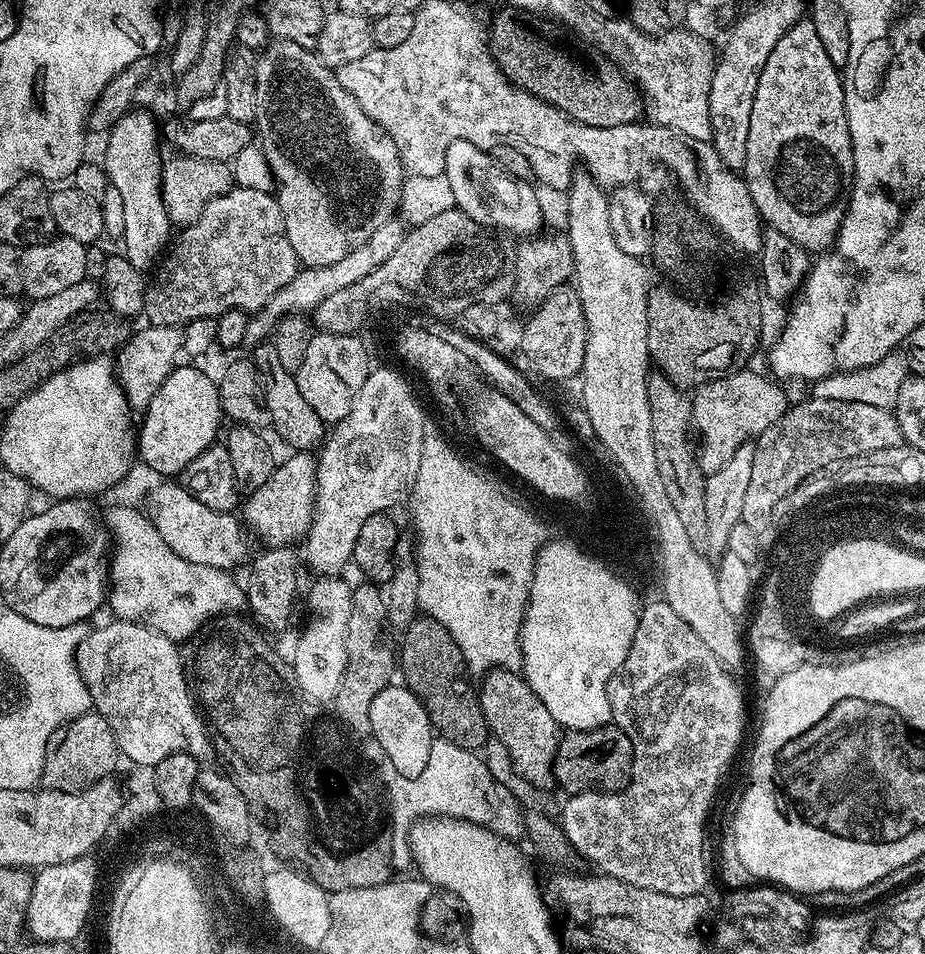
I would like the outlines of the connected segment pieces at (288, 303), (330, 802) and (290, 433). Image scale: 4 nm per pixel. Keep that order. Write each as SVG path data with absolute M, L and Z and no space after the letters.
M393 218L383 228L379 228L365 244L358 246L350 254L346 254L346 258L342 258L342 262L334 262L330 266L318 266L317 268L301 267L295 278L286 286L282 286L282 290L278 290L278 294L274 294L268 299L263 305L264 309L257 316L253 315L249 319L248 329L244 335L245 341L263 341L281 320L291 317L293 314L311 313L322 302L322 298L330 298L330 294L334 294L334 290L343 290L345 286L354 286L354 282L362 282L362 278L366 278L366 274L370 274L370 270L378 270L378 266L382 266L382 262L386 262L386 258L390 258L390 254L394 254L396 243L399 242L401 235L401 221Z
M244 614L217 616L191 640L183 641L184 675L204 717L215 755L229 764L230 775L246 798L249 817L264 827L269 846L284 859L281 861L287 867L331 894L351 888L382 886L393 879L394 874L411 873L408 871L414 868L413 848L408 844L408 833L421 818L448 816L451 820L465 820L513 842L525 835L526 814L520 810L515 794L502 781L496 780L480 754L449 740L433 739L424 776L398 794L396 818L394 806L390 806L392 792L382 784L384 766L368 752L368 734L364 734L362 740L357 732L348 731L344 740L338 742L338 762L332 748L332 764L322 764L322 724L326 722L322 709L325 705L307 699L297 689L296 672L291 663L285 657L283 660L260 637L257 625L249 620Z
M260 342L253 348L256 349L250 353L250 359L260 375L260 385L266 398L266 410L270 410L272 419L271 431L276 431L289 444L289 449L319 449L326 436L326 425L322 418L318 418L318 414L314 414L314 409L306 403L306 398L302 398L295 375L288 372L286 366L282 366L282 362L278 362L278 354L271 342Z

